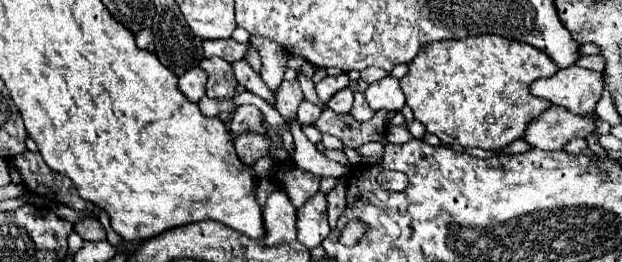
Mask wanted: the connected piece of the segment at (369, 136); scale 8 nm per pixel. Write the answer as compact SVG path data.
M324 109L320 119L314 123L314 127L320 133L328 133L338 137L346 147L358 149L370 141L382 141L388 125L388 111L376 111L370 121L356 121L350 113L338 115L332 109Z

